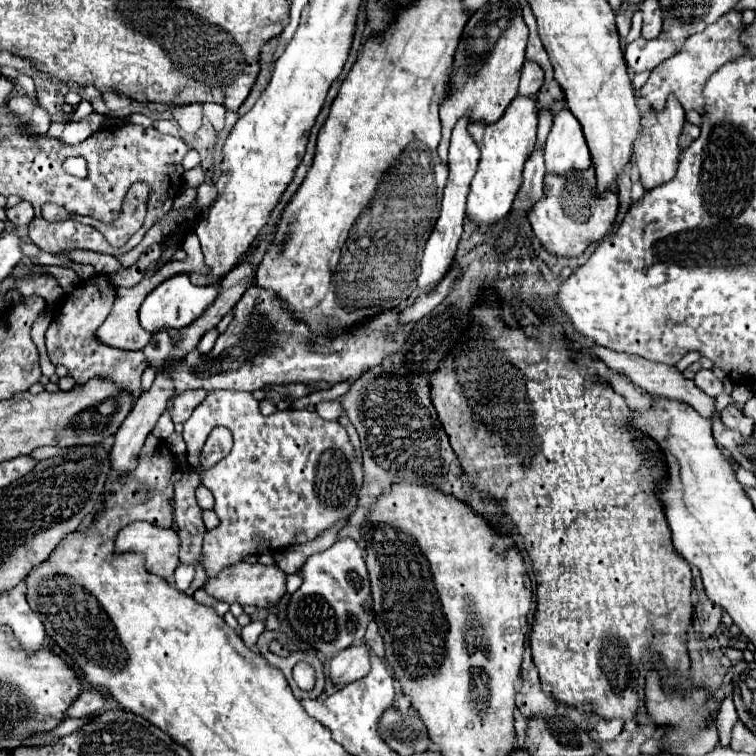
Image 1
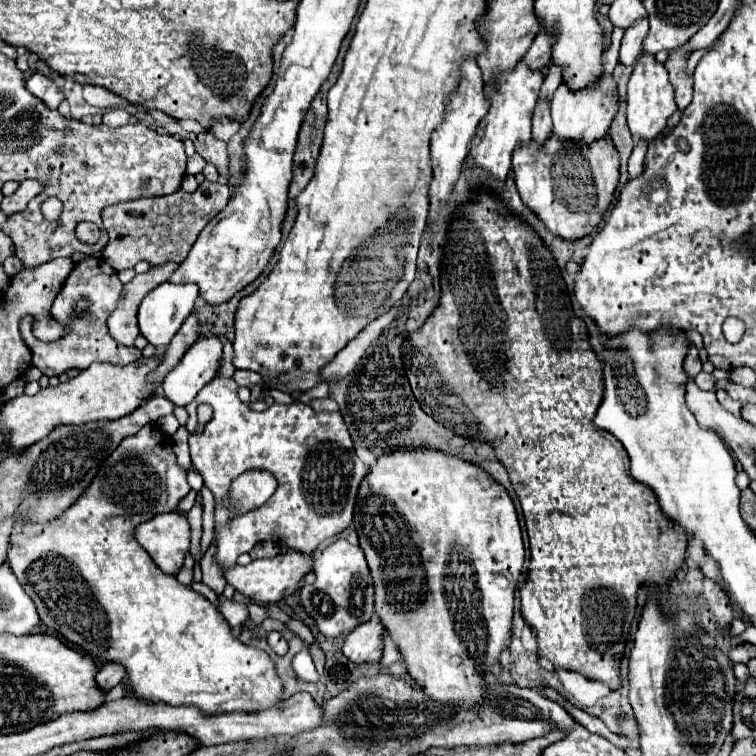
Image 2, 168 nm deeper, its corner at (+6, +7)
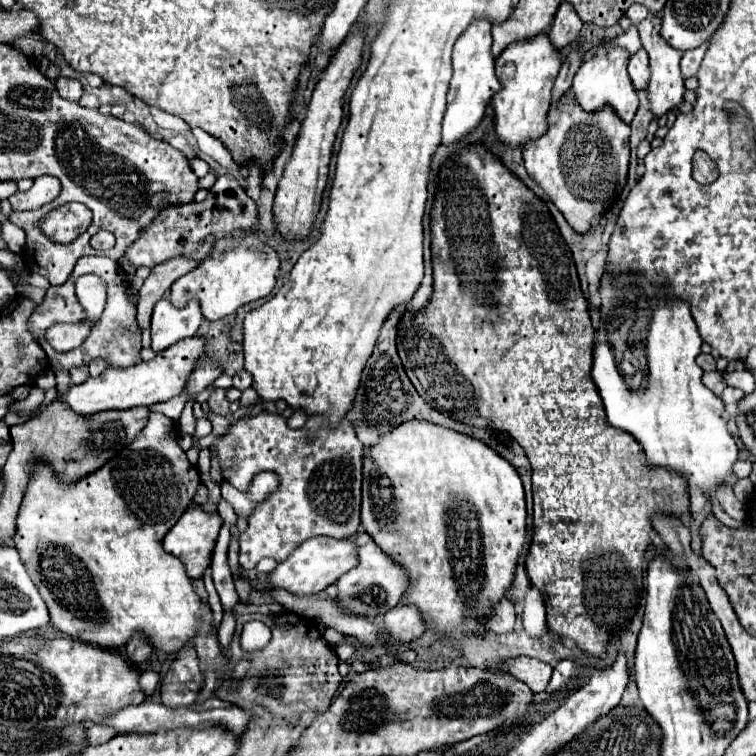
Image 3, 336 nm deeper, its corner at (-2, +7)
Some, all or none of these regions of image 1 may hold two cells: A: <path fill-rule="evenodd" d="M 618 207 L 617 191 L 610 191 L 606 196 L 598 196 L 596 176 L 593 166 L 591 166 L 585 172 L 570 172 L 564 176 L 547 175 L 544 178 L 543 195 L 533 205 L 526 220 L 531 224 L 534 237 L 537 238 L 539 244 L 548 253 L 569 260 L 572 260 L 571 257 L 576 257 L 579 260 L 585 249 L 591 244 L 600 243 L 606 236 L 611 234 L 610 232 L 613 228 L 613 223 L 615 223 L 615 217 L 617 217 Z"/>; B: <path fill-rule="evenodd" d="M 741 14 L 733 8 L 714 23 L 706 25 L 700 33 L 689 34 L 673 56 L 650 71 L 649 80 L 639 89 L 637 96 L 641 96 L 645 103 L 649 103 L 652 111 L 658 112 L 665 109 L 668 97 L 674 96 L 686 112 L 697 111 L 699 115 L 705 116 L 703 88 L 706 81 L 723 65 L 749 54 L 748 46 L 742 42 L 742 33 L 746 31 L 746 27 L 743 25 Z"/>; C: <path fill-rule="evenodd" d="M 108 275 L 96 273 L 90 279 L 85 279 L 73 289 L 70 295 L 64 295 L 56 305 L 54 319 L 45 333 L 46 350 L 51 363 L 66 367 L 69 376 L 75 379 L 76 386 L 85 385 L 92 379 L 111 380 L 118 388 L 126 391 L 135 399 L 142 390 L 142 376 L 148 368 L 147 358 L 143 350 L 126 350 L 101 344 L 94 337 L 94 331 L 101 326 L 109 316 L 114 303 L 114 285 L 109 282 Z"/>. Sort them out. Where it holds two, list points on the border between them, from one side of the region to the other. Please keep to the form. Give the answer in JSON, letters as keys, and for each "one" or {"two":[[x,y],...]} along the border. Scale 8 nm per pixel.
{"A":"one","B":"one","C":"one"}

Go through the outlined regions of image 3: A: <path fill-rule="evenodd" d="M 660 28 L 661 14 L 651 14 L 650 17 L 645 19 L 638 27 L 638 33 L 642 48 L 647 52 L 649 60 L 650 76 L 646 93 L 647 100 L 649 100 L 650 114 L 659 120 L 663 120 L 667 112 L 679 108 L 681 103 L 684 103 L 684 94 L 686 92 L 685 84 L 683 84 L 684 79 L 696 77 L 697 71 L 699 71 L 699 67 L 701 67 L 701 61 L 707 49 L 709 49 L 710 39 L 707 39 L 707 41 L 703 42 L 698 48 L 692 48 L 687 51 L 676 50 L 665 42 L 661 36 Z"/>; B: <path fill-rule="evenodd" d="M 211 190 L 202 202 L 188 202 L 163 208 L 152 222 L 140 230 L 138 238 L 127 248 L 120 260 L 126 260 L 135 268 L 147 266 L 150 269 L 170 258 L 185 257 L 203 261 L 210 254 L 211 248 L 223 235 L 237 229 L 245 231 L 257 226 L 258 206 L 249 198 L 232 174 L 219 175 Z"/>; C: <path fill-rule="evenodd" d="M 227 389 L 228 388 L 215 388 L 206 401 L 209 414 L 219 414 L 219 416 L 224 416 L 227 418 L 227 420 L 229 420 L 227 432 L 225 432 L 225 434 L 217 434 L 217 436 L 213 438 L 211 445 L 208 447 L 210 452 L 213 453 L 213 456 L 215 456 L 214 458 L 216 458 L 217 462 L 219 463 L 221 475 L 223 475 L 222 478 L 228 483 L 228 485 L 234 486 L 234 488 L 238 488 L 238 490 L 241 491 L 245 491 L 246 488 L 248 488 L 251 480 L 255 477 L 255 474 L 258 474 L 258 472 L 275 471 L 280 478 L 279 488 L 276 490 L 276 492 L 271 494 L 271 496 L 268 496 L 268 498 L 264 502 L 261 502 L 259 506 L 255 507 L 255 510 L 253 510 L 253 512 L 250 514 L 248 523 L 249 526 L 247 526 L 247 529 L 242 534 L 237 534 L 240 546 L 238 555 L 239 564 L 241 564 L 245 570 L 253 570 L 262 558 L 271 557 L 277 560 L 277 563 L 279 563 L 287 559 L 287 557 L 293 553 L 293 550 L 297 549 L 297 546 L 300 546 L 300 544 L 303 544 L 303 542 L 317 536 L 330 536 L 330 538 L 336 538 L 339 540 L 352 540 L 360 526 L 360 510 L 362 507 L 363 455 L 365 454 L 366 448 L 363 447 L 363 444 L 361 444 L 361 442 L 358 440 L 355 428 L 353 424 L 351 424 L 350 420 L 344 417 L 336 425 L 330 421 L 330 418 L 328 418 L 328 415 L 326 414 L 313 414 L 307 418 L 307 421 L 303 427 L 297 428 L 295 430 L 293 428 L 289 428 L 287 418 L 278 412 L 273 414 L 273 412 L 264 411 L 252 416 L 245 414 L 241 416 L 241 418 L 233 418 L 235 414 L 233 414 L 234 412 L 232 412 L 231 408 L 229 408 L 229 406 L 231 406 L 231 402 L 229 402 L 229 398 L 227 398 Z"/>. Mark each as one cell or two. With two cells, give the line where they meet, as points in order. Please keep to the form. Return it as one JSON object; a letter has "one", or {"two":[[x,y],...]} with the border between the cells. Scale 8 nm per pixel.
{"A":{"two":[[683,51],[679,60],[679,68],[684,78]]},"B":"one","C":"one"}

